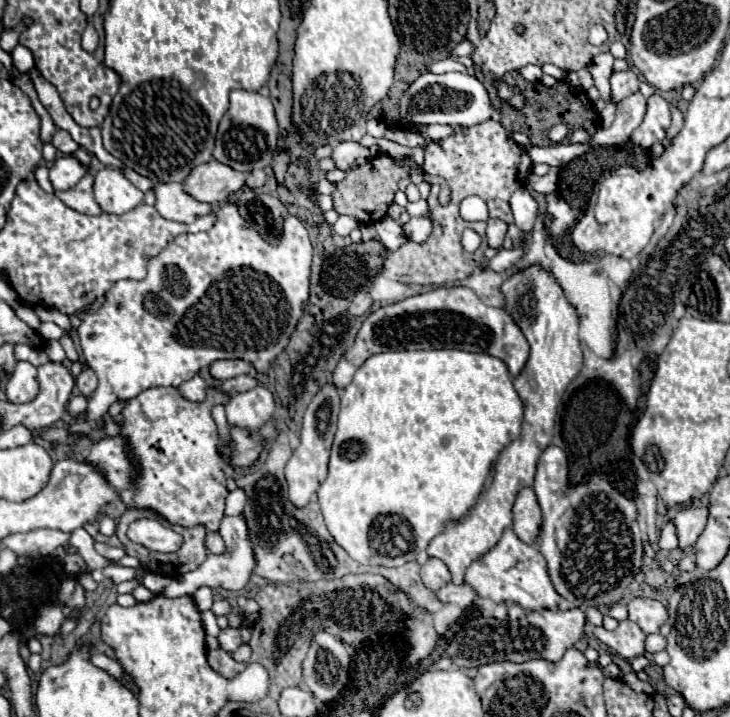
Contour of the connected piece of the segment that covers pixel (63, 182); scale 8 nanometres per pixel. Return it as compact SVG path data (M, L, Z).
M65 156L51 164L49 168L49 180L55 190L69 190L73 188L83 176L87 174L87 168L79 164L77 158Z

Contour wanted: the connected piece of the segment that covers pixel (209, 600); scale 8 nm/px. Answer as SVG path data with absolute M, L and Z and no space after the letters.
M203 586L203 588L199 588L199 590L193 594L193 598L195 598L195 604L197 604L199 610L209 610L211 604L213 604L213 590Z

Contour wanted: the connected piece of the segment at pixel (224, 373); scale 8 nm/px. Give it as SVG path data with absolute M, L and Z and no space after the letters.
M217 360L211 364L211 374L217 380L229 380L239 374L247 374L253 366L245 360Z

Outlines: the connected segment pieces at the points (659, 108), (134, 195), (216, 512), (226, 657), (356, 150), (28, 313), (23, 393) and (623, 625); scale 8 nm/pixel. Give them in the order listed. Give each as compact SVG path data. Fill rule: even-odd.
M655 92L653 96L647 98L647 114L631 134L631 142L643 148L651 148L655 142L665 140L669 126L671 126L669 102L659 92Z
M101 168L95 174L95 202L107 214L125 214L143 202L143 192L135 188L115 168Z
M207 386L203 402L183 398L177 388L149 388L125 402L121 410L123 426L119 436L125 438L127 458L137 470L131 480L131 488L119 492L129 510L153 510L169 524L185 528L201 524L209 532L219 530L229 492L225 462L219 452L221 440L211 408L217 404L225 406L227 402L229 396L217 386Z
M221 648L209 650L209 652L207 652L207 660L209 660L209 666L211 666L217 674L221 674L223 678L235 678L235 676L237 676L239 672L243 672L243 668L247 666L247 664L235 662L235 660L231 658L231 654L223 652Z
M343 142L333 148L331 158L339 170L349 170L353 166L368 162L372 156L370 150L361 146L359 142Z
M17 303L17 305L13 308L15 310L15 313L17 314L17 316L19 316L19 318L21 318L21 320L31 326L31 328L33 328L34 330L39 329L41 321L31 307L22 303Z
M17 362L15 372L11 374L5 394L7 400L13 404L25 404L27 400L33 400L39 392L39 384L37 384L37 376L35 376L37 368L29 362Z
M623 620L619 622L617 630L609 632L605 628L595 628L593 632L603 644L607 644L611 650L615 650L619 656L631 660L635 656L641 656L645 654L645 648L643 648L643 640L645 640L645 634L643 630L631 622L631 620Z

